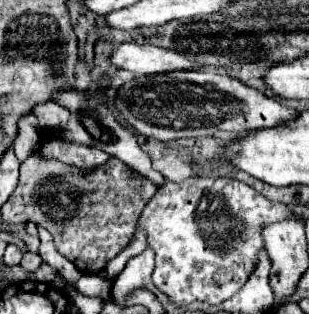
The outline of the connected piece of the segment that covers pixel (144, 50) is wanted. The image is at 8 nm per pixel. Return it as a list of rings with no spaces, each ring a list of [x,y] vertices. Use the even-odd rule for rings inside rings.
[[[118,44],[110,54],[110,64],[116,68],[130,70],[134,74],[156,74],[156,72],[172,72],[172,70],[194,70],[200,68],[198,62],[192,62],[180,56],[174,50],[158,48],[152,44]]]

